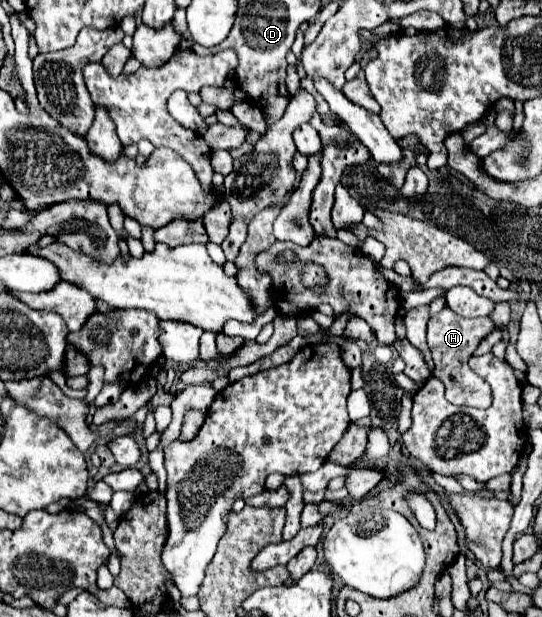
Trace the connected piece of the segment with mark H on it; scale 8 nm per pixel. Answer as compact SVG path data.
M447 306L435 314L429 320L427 328L427 344L433 354L435 370L433 376L439 378L445 384L445 398L455 406L473 406L473 408L489 408L491 404L491 386L479 378L477 374L471 374L471 368L467 366L469 356L477 348L477 344L495 330L493 322L485 318L461 318L455 312L451 312Z

